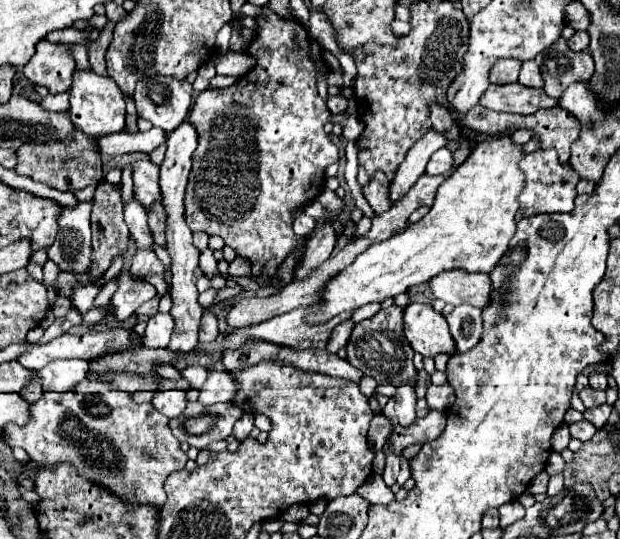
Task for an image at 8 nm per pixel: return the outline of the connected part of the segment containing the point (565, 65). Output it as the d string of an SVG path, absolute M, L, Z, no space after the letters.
M560 37L556 45L544 49L544 53L536 55L536 63L540 67L544 79L544 91L552 99L560 99L564 89L578 81L588 81L594 75L594 61L588 51L572 51L566 45L566 39Z

